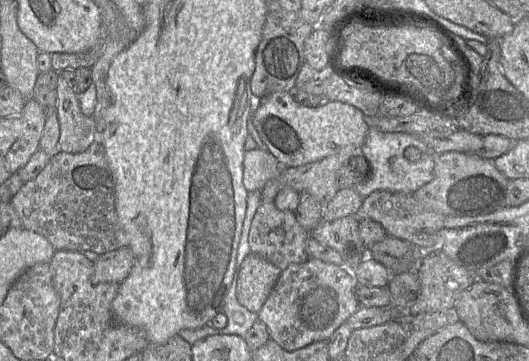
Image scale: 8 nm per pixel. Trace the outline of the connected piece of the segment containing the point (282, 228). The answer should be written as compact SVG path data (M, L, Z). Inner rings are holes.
M261 202L253 218L249 232L251 253L259 255L281 271L290 264L306 262L309 257L306 251L307 232L297 221L294 212L278 209L274 202Z

